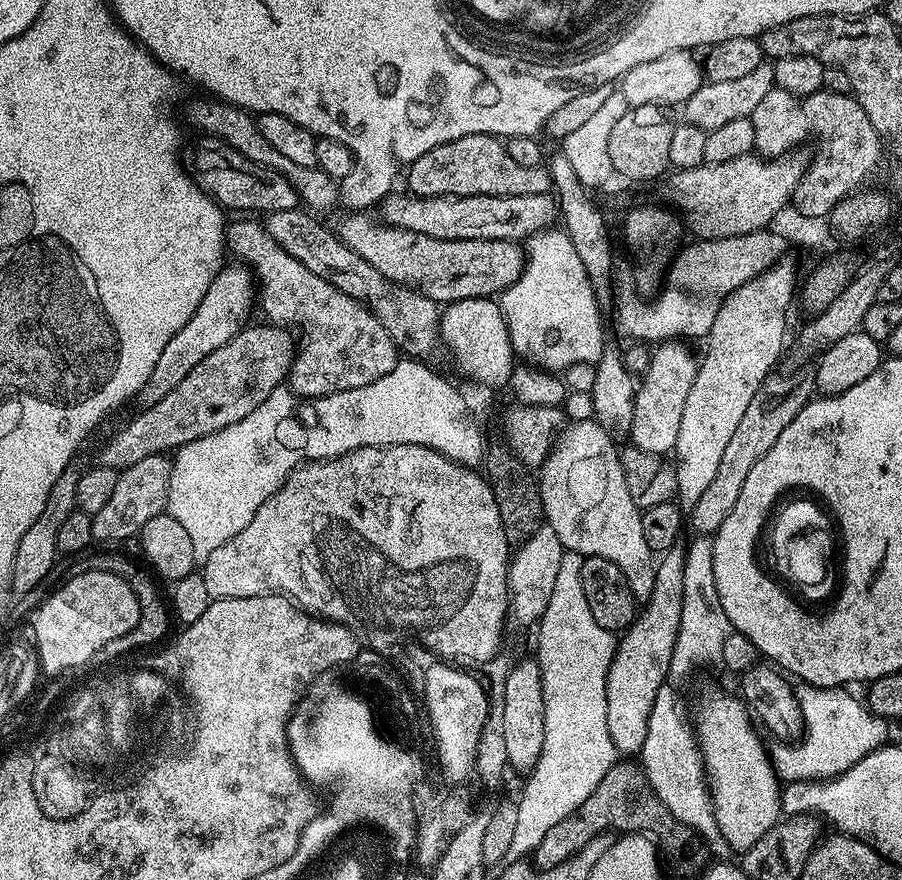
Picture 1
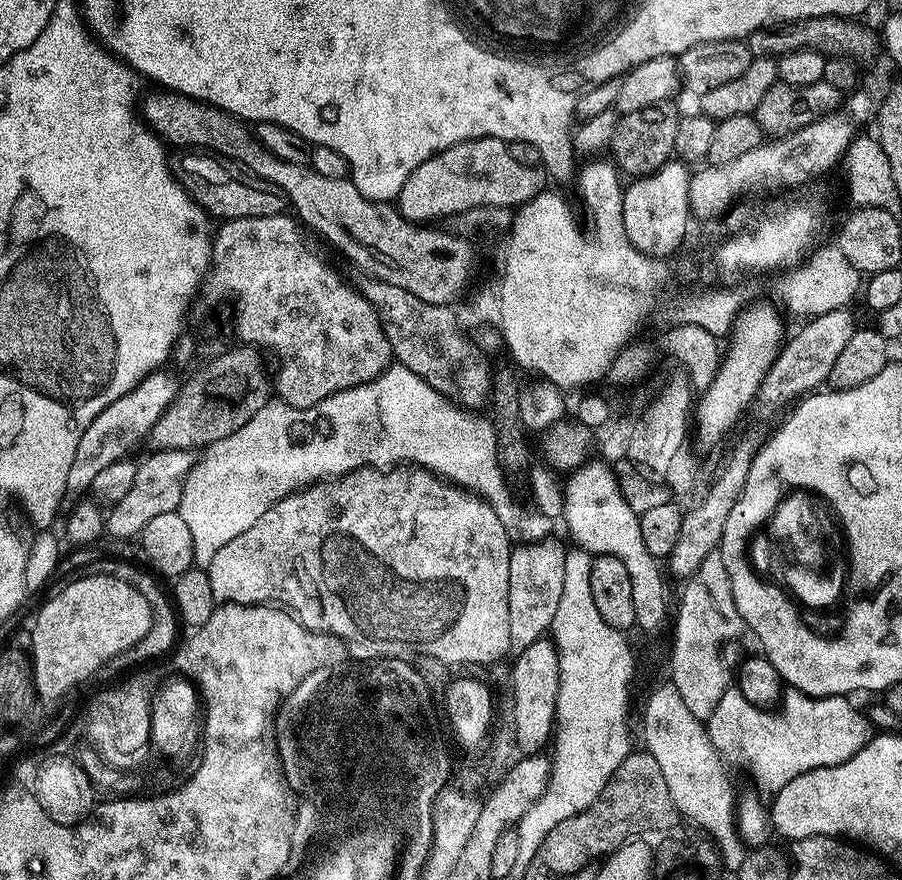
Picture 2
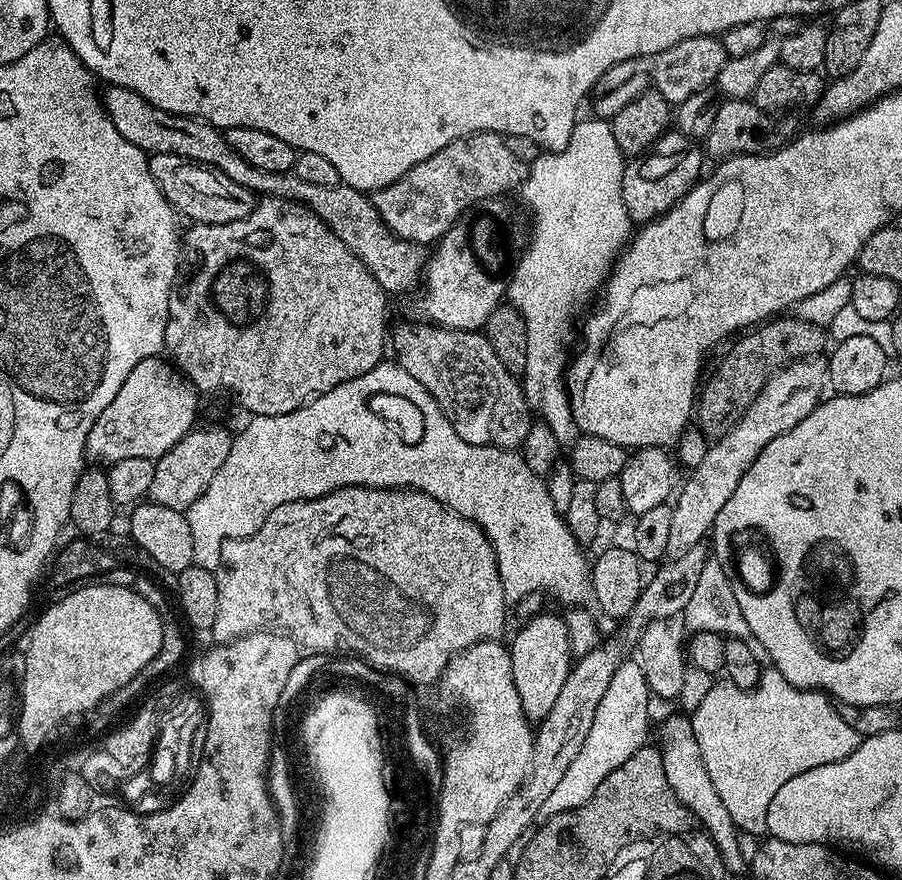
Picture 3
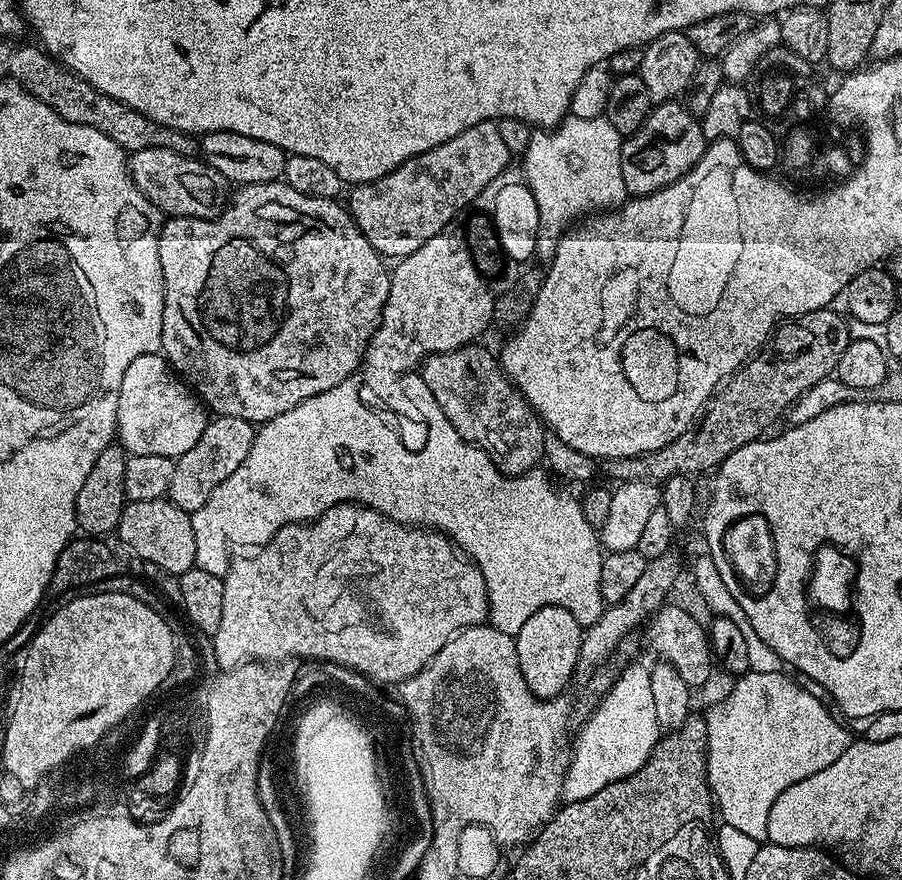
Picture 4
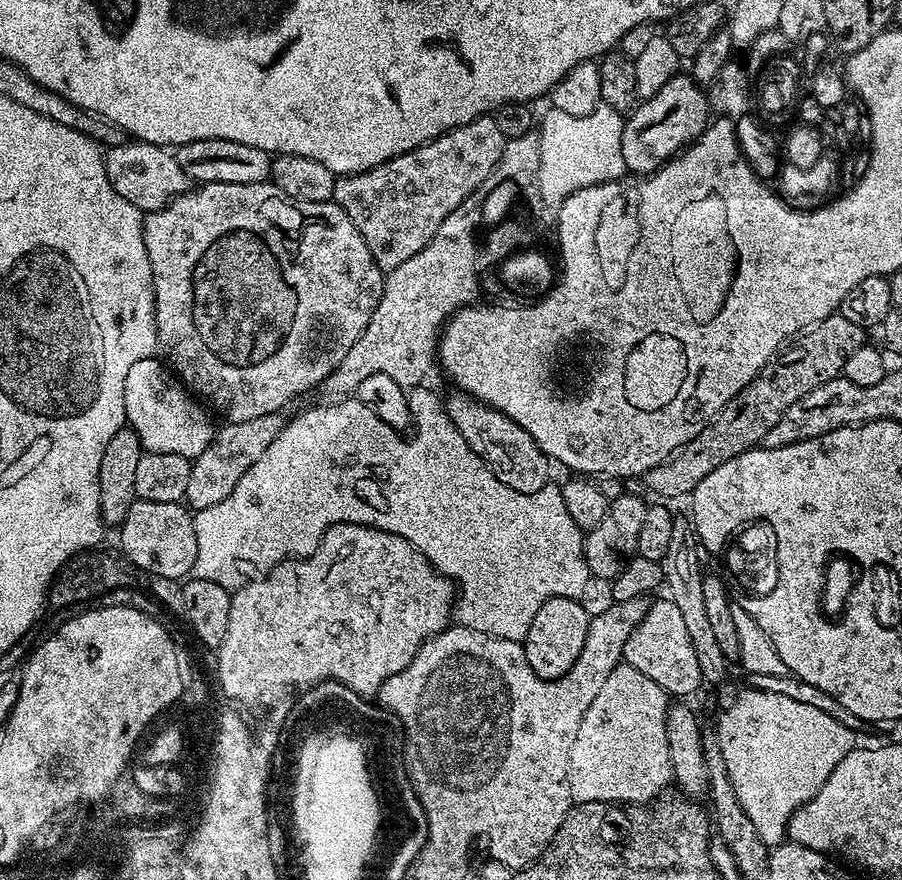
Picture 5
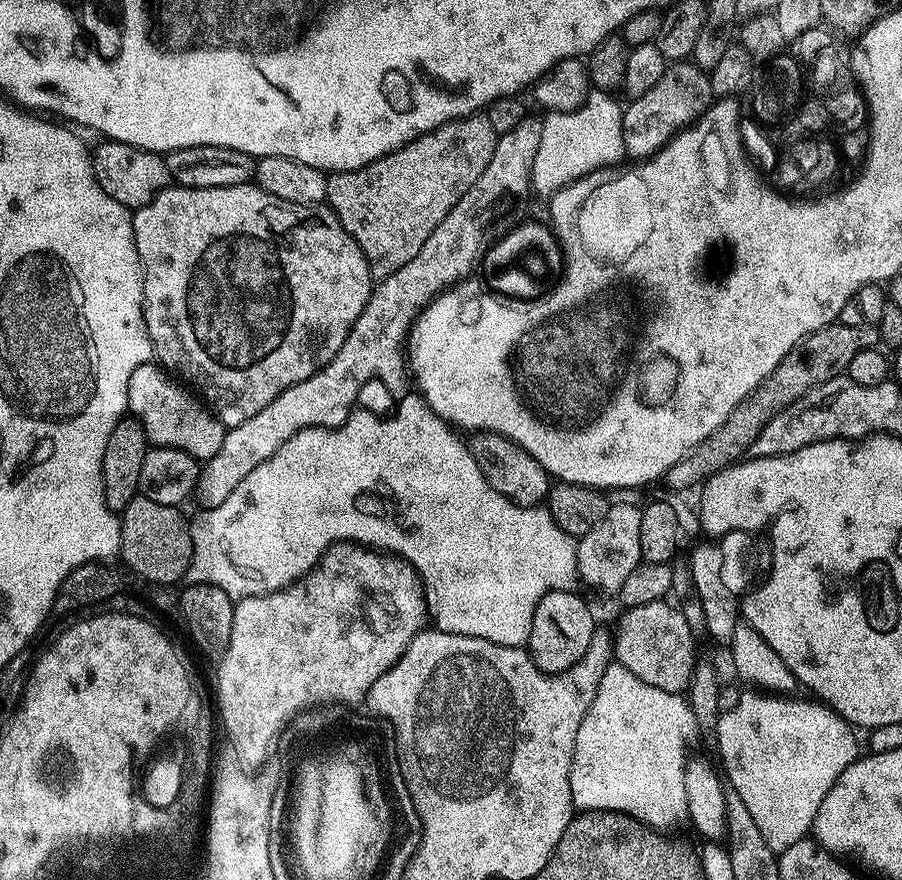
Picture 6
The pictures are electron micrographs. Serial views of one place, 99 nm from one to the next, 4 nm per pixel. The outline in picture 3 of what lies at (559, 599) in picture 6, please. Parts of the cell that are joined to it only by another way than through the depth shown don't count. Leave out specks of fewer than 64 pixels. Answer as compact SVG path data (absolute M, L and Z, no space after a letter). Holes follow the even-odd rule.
M547 610L527 619L524 624L524 629L510 643L514 690L518 690L524 717L530 722L539 722L550 714L572 669L572 638L568 635L567 619L563 615L551 616Z

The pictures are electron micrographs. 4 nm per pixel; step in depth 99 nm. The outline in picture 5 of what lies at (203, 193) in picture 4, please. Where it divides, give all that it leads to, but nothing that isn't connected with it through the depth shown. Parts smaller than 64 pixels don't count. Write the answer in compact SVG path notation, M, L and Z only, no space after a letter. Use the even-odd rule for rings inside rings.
M125 142L111 145L104 152L104 169L106 178L110 178L110 186L114 186L126 202L138 206L138 210L145 214L165 208L173 198L190 188L188 175L182 166L178 166L175 155L159 144Z

